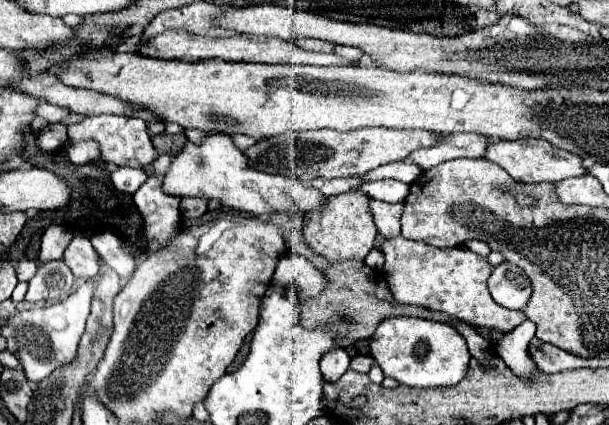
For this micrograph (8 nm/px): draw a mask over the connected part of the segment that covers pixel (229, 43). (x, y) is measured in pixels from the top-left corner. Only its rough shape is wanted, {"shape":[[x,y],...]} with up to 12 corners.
{"shape":[[169,30],[141,54],[163,60],[221,58],[261,64],[375,66],[317,54],[281,38],[193,38]]}

